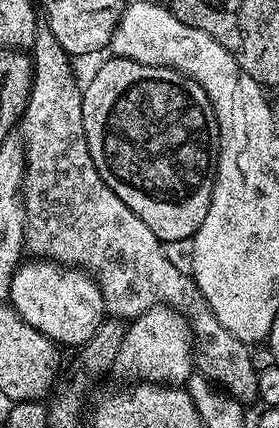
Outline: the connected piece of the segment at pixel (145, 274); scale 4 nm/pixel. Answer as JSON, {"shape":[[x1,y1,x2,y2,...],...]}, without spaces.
{"shape":[[46,26,37,31,30,49,30,59,34,65,32,73,32,93,28,96,28,105,24,115,18,121,19,139,24,145,24,246,27,255,32,258,54,260,57,264,66,264,88,273,99,284,104,299,104,310,109,317,131,322,146,310,157,306,175,308,184,315,192,327,192,359,194,368,204,379,212,381,228,395,245,406,251,406,258,400,257,365,252,365,249,345,244,344,210,310,206,298,198,290,196,281,180,268,175,268,164,257,165,245,106,186,94,158,90,158,90,146,86,146,86,126,82,126,82,84,76,81,72,73,73,61,66,50,60,48]]}

